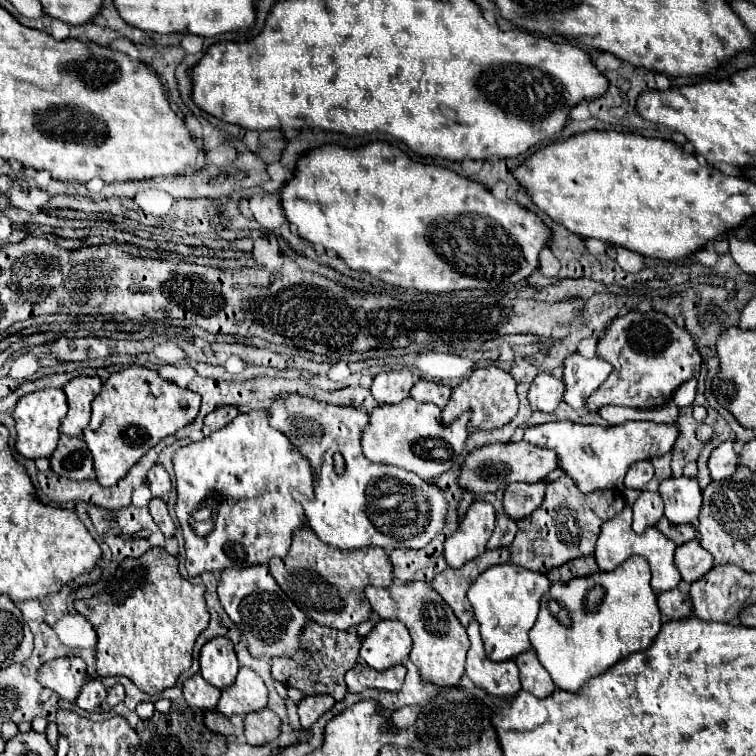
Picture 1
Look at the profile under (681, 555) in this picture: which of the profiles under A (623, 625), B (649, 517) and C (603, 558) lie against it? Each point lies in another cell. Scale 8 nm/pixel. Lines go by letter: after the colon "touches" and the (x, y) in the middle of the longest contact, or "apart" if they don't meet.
A: apart
B: apart
C: touches (675, 566)

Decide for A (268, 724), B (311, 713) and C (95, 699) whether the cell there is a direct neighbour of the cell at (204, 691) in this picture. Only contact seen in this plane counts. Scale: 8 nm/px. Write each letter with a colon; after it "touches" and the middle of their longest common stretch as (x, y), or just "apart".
A: apart
B: apart
C: apart

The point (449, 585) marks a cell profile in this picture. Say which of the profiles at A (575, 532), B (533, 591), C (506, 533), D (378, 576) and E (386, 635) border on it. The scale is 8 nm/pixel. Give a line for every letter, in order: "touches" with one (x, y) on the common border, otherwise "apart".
A: touches (510, 553)
B: touches (474, 582)
C: touches (497, 547)
D: apart
E: apart

